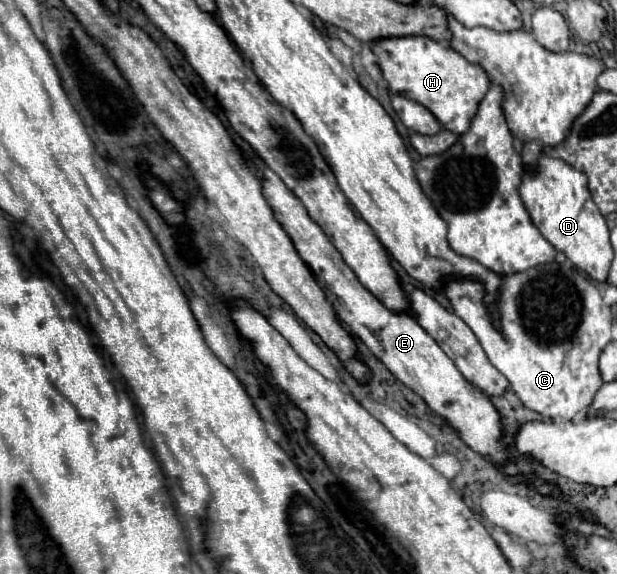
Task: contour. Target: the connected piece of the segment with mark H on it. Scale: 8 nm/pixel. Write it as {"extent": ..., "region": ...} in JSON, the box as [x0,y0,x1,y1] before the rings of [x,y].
{"extent":[372,35,490,135],"region":[[[420,35],[376,39],[372,43],[372,51],[378,57],[382,79],[386,79],[388,91],[392,95],[402,95],[418,101],[420,105],[430,109],[430,113],[434,113],[444,129],[456,135],[466,133],[476,113],[478,101],[482,101],[486,89],[490,87],[488,75],[482,67],[468,63],[448,45]]]}

